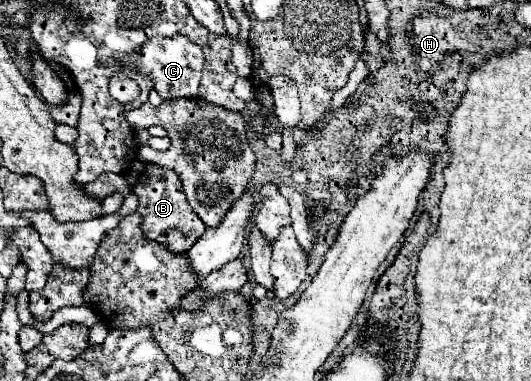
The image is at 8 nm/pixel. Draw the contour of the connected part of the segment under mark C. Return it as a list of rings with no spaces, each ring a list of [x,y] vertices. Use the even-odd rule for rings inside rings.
[[[152,36],[140,50],[122,58],[124,66],[136,66],[136,72],[150,78],[154,82],[154,90],[160,94],[162,100],[174,98],[196,98],[200,88],[200,72],[204,66],[204,54],[198,44],[188,40],[186,36]]]

